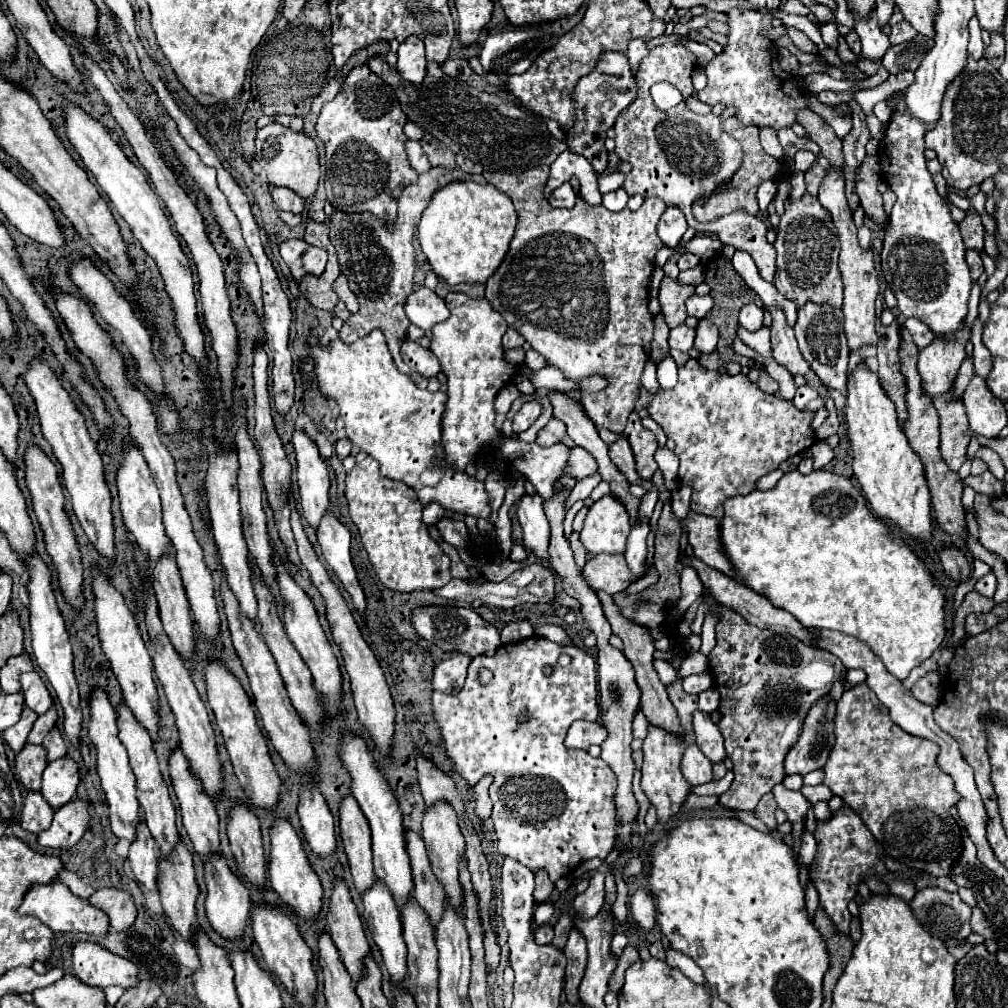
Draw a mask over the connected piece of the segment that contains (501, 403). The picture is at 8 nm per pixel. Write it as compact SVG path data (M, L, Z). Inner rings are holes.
M505 385L505 387L497 393L495 411L497 411L497 413L507 413L509 407L511 407L511 403L513 403L517 397L521 397L521 393L517 391L517 387L515 387L515 385Z

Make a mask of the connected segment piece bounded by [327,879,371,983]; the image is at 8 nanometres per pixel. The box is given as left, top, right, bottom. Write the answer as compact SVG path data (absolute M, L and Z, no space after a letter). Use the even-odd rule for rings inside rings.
M337 879L331 895L331 905L327 911L329 935L341 955L341 961L351 975L353 983L359 983L365 975L365 959L369 955L369 943L365 939L365 931L357 909L351 901L347 885Z

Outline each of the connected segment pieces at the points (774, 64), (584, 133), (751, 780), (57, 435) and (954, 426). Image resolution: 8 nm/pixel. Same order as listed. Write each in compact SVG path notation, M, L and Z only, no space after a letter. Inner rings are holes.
M731 9L727 13L727 45L723 53L715 55L707 65L707 87L699 91L699 99L707 105L735 107L735 117L743 125L785 129L797 123L797 113L809 109L809 93L799 89L801 81L791 73L783 71L779 65L777 45L763 35L763 31L773 27L773 15L769 11L753 9Z
M605 53L603 61L599 61L599 65L595 67L595 73L581 77L575 87L573 97L577 101L577 113L575 113L577 121L573 129L567 131L567 147L573 153L583 155L593 165L595 173L607 169L607 151L603 147L607 139L605 133L609 127L613 127L617 115L635 99L635 91L637 91L635 77L623 53Z
M703 591L703 597L705 597L705 603L711 605L709 615L719 617L719 623L715 627L717 645L709 655L709 673L713 677L713 687L721 695L721 703L717 709L721 719L717 727L725 737L725 749L727 749L729 759L733 761L733 773L735 773L735 779L729 791L725 791L719 797L719 803L729 809L753 811L759 799L783 781L785 755L799 739L799 733L801 733L801 727L809 709L821 697L825 697L831 691L833 683L841 677L843 665L835 655L827 653L825 649L805 645L797 637L777 635L773 631L765 631L755 625L749 625L737 611L723 607L707 591Z
M33 361L29 365L29 371L25 375L27 387L37 403L37 413L41 419L41 429L45 439L51 443L53 453L57 461L63 465L63 483L71 495L73 511L87 535L87 539L95 545L101 557L115 563L117 549L115 549L115 537L113 537L113 515L111 515L111 493L105 483L103 475L103 463L95 449L95 443L91 441L85 421L81 413L75 409L69 393L61 387L55 373L43 363Z
M951 391L937 397L933 403L941 421L941 459L951 471L959 471L959 467L967 461L967 445L971 437L963 403L955 399Z

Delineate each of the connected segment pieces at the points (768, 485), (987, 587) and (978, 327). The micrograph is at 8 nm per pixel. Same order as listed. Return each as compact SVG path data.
M777 469L777 471L773 471L773 473L767 473L761 481L757 481L757 489L761 489L761 491L773 489L781 477L783 477L783 471L781 471L781 469Z
M989 573L989 575L981 577L981 579L975 583L975 591L977 591L977 593L981 593L983 597L989 597L989 599L993 597L995 589L997 589L997 579L995 579L995 575L993 575L993 573Z
M977 319L977 321L973 323L973 335L971 335L975 375L987 379L989 373L991 373L991 367L993 367L993 359L991 359L991 353L987 351L987 347L985 347L983 341L981 341L981 333L983 333L983 325L981 325L981 321Z

